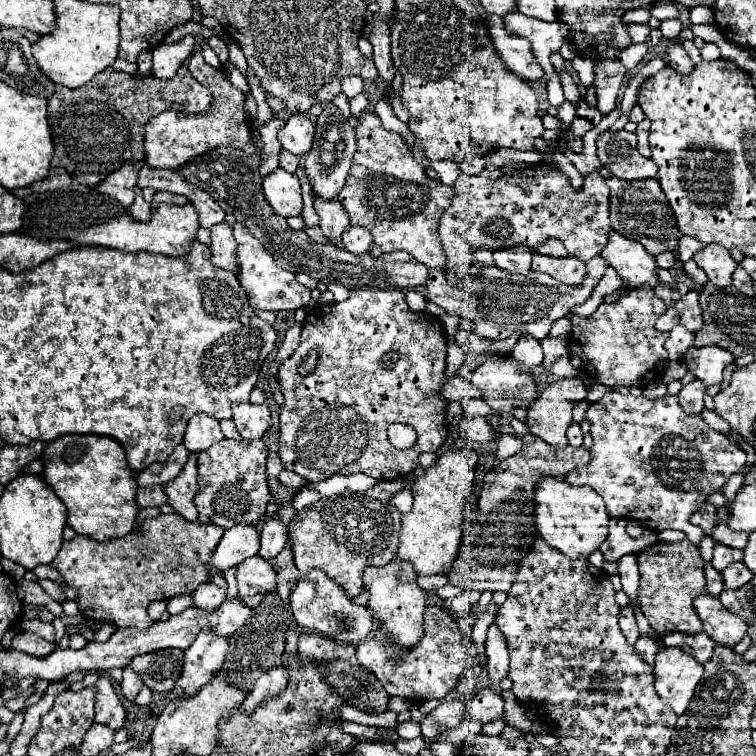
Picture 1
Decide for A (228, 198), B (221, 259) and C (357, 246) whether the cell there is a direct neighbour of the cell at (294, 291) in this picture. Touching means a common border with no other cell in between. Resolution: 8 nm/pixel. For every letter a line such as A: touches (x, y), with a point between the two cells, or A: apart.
A: touches (265, 248)
B: touches (236, 250)
C: apart

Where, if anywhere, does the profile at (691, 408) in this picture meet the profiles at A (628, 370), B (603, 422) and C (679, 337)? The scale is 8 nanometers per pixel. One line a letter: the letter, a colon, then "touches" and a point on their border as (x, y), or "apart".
A: apart
B: touches (681, 408)
C: apart

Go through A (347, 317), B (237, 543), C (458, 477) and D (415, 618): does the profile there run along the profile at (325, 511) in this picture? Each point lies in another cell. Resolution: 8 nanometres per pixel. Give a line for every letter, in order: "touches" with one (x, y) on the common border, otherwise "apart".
A: touches (392, 479)
B: apart
C: touches (398, 536)
D: touches (374, 566)

